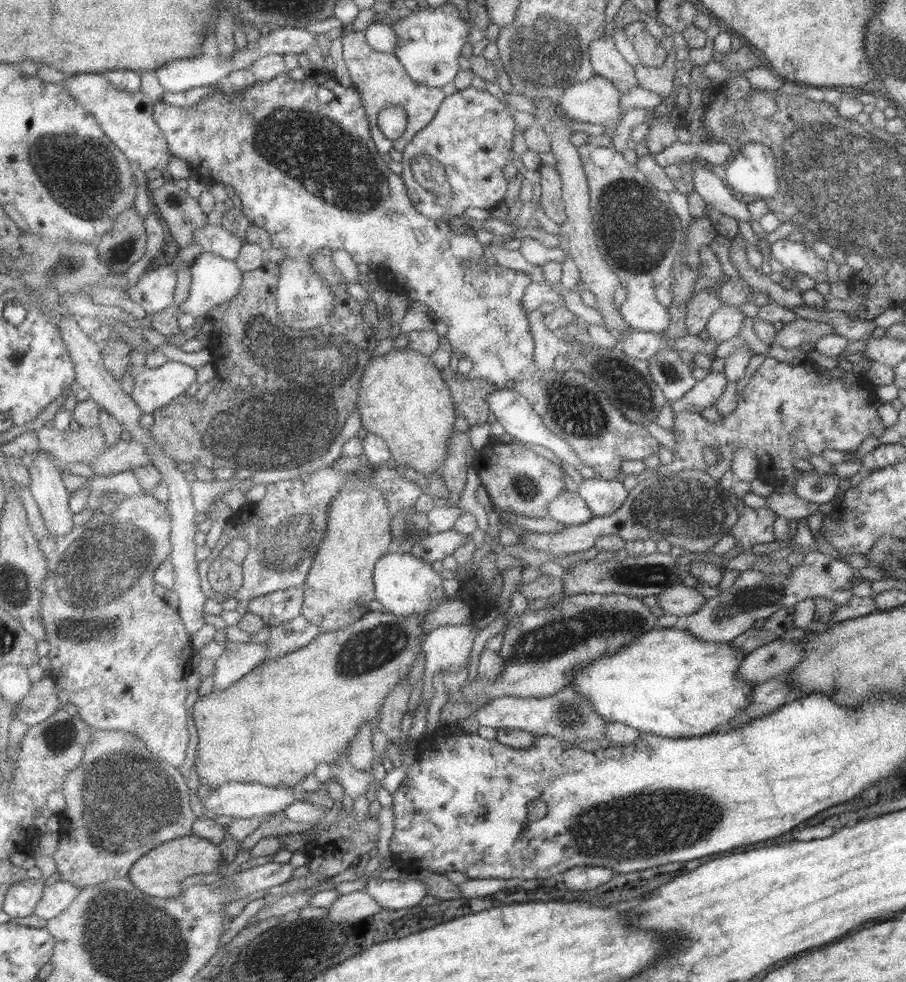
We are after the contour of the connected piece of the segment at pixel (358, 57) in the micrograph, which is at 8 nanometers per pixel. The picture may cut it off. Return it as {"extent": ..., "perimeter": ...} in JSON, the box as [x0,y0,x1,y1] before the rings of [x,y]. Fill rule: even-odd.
{"extent":[344,30,448,152],"perimeter":[[[345,30],[344,59],[350,70],[353,84],[366,102],[369,126],[378,124],[378,116],[388,106],[401,106],[408,114],[408,127],[405,132],[393,142],[393,148],[403,152],[405,147],[415,138],[415,135],[433,122],[443,102],[448,98],[444,87],[431,88],[415,82],[406,71],[405,65],[395,53],[384,53],[375,50],[366,37],[366,31]]]}

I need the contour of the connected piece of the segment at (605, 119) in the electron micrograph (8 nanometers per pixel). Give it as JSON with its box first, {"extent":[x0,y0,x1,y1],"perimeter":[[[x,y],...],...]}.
{"extent":[559,75,622,127],"perimeter":[[[593,75],[585,82],[572,84],[569,89],[563,92],[559,107],[567,111],[572,120],[588,124],[601,124],[603,127],[611,127],[618,124],[622,117],[621,94],[615,89],[610,80],[602,76]]]}

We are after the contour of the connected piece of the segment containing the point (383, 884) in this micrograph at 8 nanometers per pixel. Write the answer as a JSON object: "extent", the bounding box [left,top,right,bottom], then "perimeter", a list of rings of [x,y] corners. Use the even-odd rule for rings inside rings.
{"extent":[365,876,429,910],"perimeter":[[[405,876],[394,880],[371,879],[365,888],[383,909],[390,910],[418,906],[429,895],[428,886],[422,880]]]}

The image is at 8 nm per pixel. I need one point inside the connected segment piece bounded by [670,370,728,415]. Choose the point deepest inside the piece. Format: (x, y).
(704, 393)

